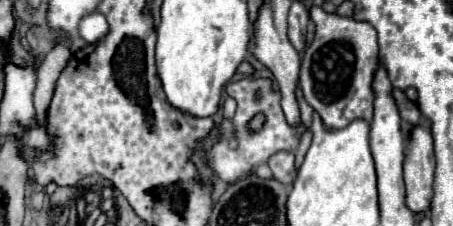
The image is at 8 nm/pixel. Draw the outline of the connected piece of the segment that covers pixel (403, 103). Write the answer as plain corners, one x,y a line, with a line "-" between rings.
396,88
392,90
392,98
394,98
394,102
396,102
398,110
400,110
402,120
404,122
410,122
412,126
416,126
420,122
420,116
422,116
420,110
418,110
418,106
412,100
408,100
402,90
396,90

